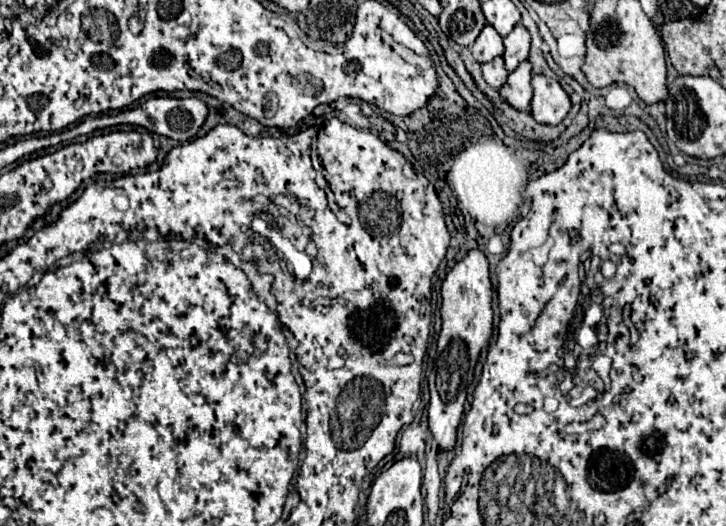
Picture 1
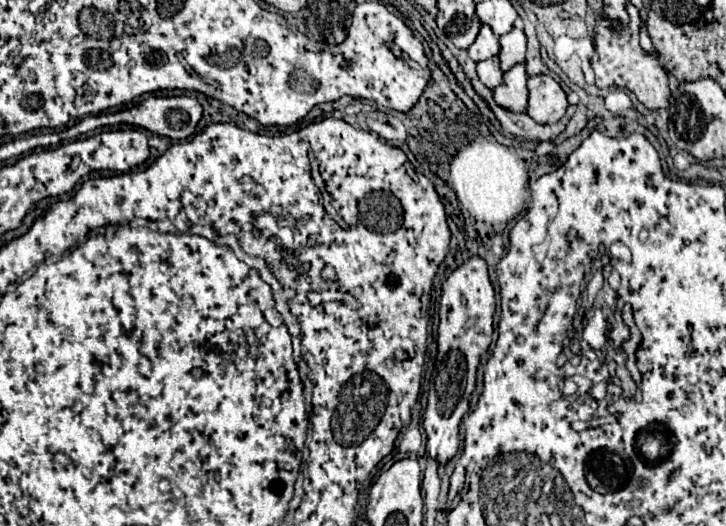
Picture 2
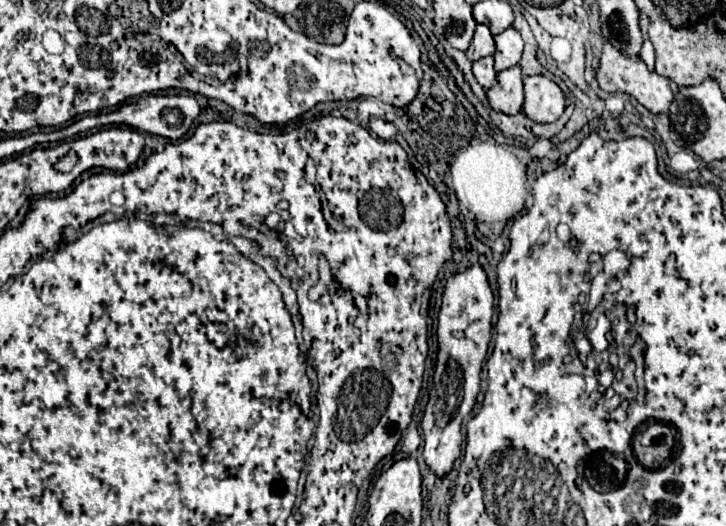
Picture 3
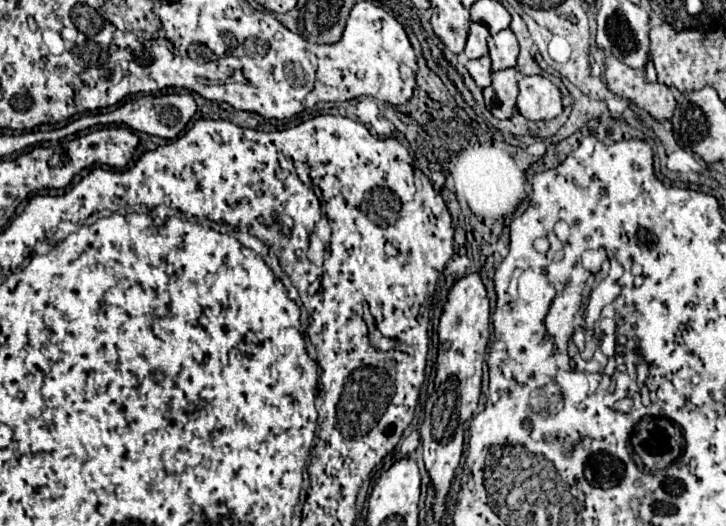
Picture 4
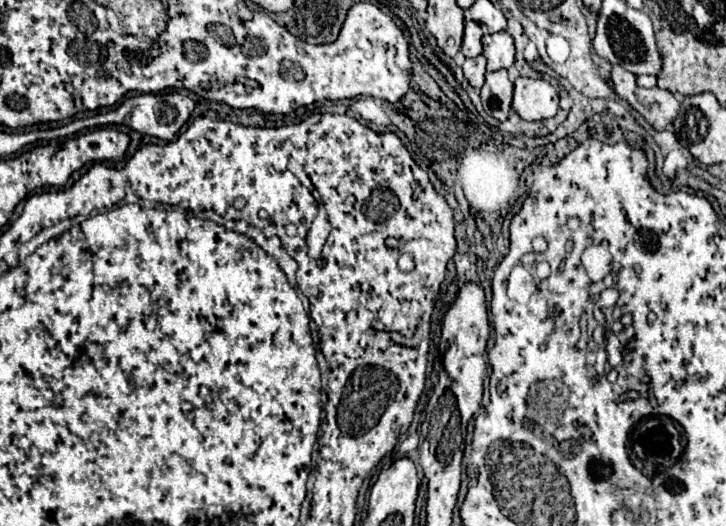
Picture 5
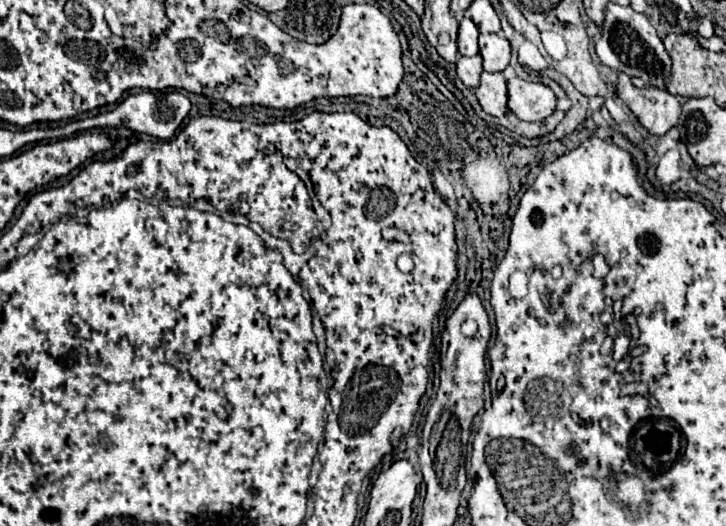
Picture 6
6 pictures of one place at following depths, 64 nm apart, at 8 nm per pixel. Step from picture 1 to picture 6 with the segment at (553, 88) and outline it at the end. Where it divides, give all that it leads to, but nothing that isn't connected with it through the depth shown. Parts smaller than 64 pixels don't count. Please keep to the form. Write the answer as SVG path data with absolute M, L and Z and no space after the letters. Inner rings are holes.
M514 76L506 84L508 84L508 108L520 120L538 122L554 112L556 96L542 82L526 82Z

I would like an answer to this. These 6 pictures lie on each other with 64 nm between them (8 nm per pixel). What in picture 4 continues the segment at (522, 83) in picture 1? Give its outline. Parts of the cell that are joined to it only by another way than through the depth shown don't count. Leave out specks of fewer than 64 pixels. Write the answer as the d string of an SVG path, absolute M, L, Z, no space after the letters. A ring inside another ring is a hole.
M512 68L492 72L492 84L484 88L484 104L492 112L494 118L504 120L510 118L516 110L518 98L518 82L516 72Z

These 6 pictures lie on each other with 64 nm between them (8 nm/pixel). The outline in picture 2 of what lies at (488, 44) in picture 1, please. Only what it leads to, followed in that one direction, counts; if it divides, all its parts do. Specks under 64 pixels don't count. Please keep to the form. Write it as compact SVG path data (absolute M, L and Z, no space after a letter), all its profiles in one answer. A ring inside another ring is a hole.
M482 24L474 44L468 48L468 54L474 62L480 62L480 60L486 60L486 58L494 58L496 54L500 52L500 44L498 44L498 38L494 36L494 32Z

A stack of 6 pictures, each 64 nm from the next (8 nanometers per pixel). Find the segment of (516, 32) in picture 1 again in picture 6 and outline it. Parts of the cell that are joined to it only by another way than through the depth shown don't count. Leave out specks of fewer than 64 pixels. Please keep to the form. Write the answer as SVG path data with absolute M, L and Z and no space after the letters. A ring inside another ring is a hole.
M480 34L478 44L480 44L480 56L484 58L484 62L482 62L484 72L502 72L508 66L508 62L510 62L510 44L508 44L506 38L502 38L500 34Z

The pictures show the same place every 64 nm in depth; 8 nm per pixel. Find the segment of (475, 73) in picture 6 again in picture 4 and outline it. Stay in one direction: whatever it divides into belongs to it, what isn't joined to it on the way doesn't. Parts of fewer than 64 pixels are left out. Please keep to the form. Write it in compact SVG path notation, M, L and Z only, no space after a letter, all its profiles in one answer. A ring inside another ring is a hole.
M482 56L482 58L476 58L476 60L468 60L466 62L466 70L468 70L468 74L474 78L474 82L480 88L486 88L490 84L490 58L488 56Z

